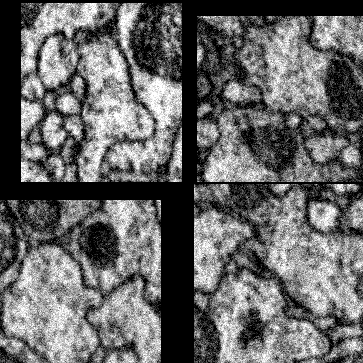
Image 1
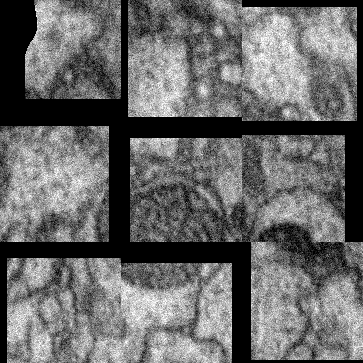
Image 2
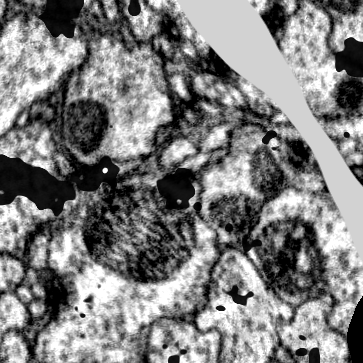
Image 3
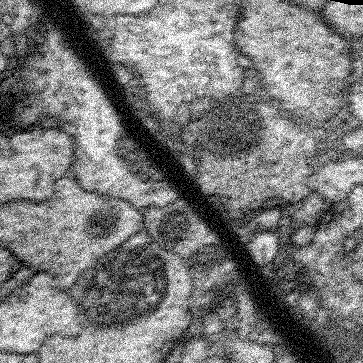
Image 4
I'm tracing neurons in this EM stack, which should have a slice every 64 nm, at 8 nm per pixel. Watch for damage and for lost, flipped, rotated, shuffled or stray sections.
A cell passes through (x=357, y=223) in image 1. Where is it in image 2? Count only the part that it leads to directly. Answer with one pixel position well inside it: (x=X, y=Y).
(x=179, y=25)

